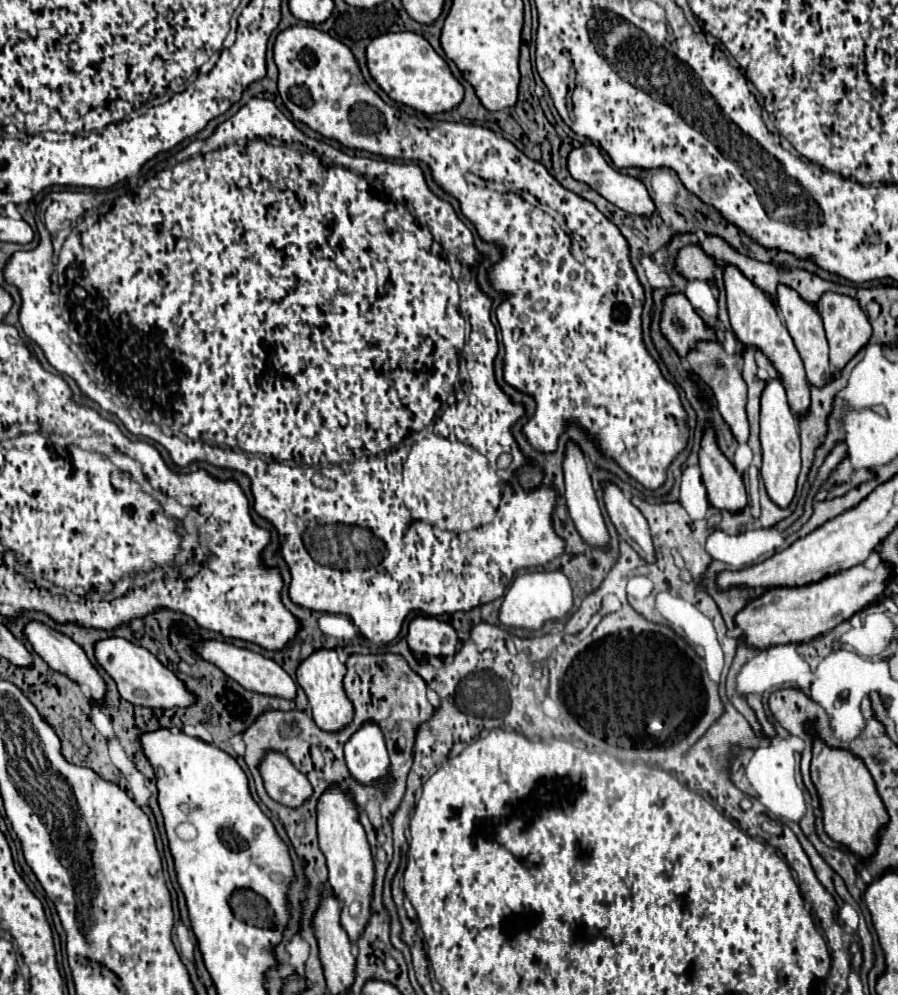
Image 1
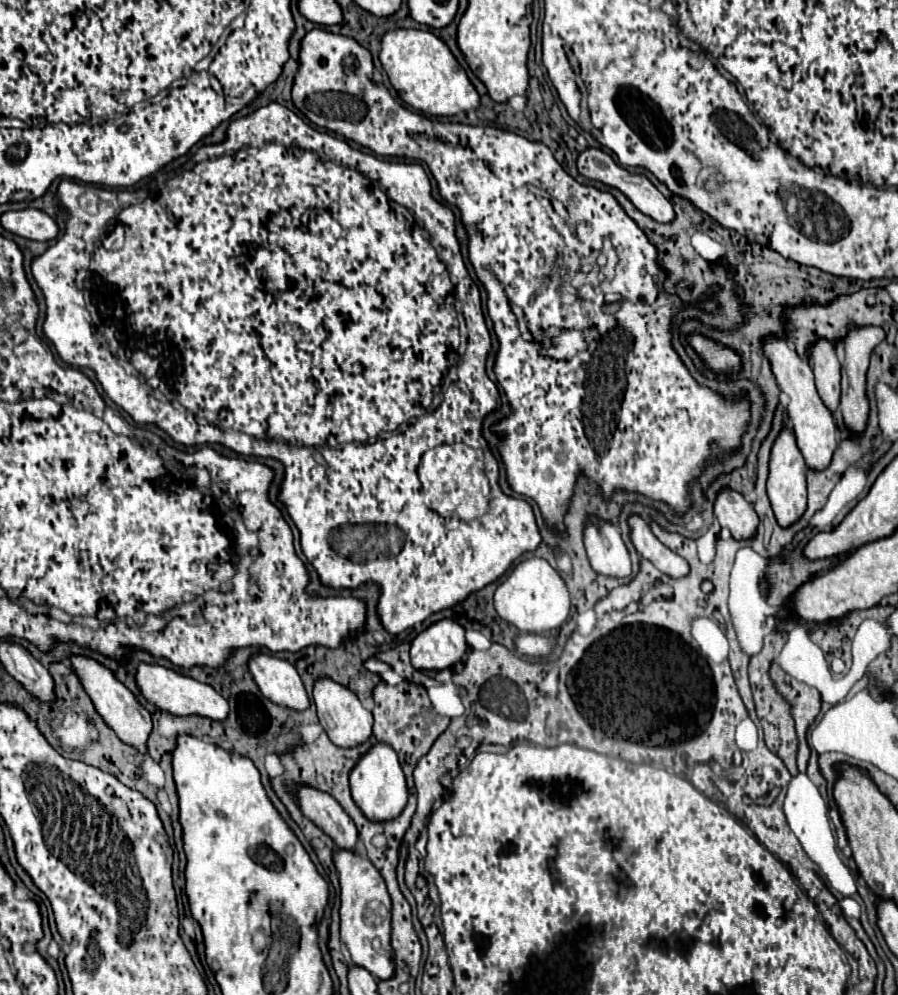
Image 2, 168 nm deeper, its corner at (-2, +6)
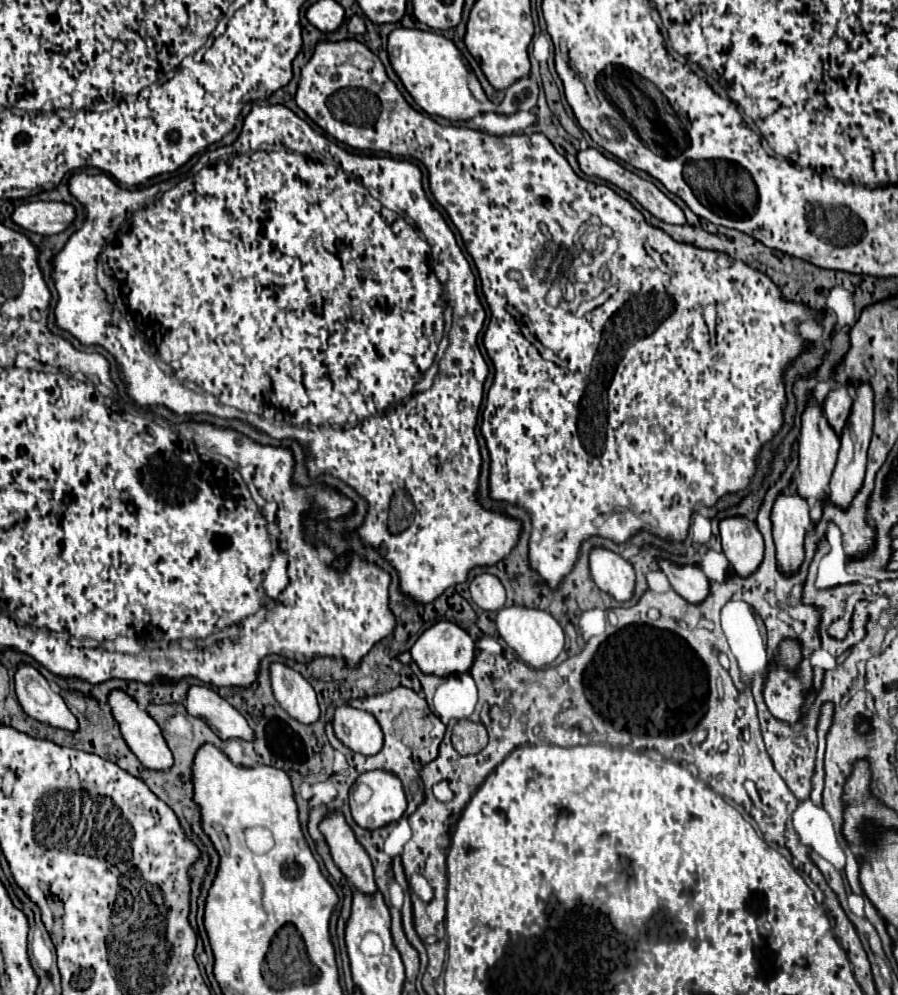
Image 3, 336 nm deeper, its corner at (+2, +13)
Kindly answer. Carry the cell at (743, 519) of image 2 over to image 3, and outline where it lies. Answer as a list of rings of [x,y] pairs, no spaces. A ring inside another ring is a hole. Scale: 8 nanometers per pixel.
[[[728,516],[720,520],[722,550],[738,576],[756,572],[764,554],[764,540],[756,522],[744,516]]]

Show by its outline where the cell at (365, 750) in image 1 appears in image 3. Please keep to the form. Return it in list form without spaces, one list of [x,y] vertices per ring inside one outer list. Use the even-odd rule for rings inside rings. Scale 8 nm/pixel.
[[[370,770],[370,772],[360,774],[356,778],[354,786],[350,788],[348,800],[350,800],[352,818],[356,820],[356,824],[362,828],[368,828],[368,830],[374,830],[374,828],[380,828],[380,826],[400,820],[400,816],[406,810],[404,786],[402,786],[400,778],[390,770]]]

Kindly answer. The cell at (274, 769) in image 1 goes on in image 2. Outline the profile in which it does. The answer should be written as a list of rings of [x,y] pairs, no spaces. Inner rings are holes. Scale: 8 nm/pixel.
[[[300,787],[298,801],[300,801],[302,813],[318,829],[322,829],[338,849],[356,851],[358,831],[354,827],[354,821],[346,815],[346,811],[342,811],[340,803],[334,797],[312,787]]]

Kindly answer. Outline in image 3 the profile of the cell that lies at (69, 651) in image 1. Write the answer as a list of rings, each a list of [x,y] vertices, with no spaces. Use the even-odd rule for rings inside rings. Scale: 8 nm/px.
[[[112,688],[110,694],[108,694],[108,706],[110,706],[110,712],[116,720],[116,724],[120,726],[120,732],[122,732],[122,738],[124,742],[128,744],[128,748],[136,754],[136,758],[146,766],[146,768],[152,768],[152,770],[164,770],[164,768],[170,768],[170,748],[166,748],[166,742],[162,738],[162,730],[160,726],[152,720],[152,716],[146,712],[146,710],[140,710],[138,702],[126,694],[122,688]]]

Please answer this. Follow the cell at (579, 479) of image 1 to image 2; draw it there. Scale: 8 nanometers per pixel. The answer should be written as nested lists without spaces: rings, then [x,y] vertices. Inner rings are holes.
[[[590,521],[584,531],[584,545],[590,565],[596,573],[606,577],[630,577],[632,563],[628,549],[614,525]]]

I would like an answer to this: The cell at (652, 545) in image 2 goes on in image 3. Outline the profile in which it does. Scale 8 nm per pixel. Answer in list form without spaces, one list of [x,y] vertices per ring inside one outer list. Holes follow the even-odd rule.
[[[658,560],[658,566],[666,574],[672,588],[680,596],[690,600],[692,604],[700,604],[708,596],[710,584],[698,564],[678,564],[676,566],[670,560]]]

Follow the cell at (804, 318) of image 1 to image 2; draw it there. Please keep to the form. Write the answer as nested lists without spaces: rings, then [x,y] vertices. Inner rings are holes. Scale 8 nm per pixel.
[[[822,339],[812,347],[810,367],[816,377],[816,387],[818,387],[820,399],[832,413],[836,413],[840,395],[842,395],[842,391],[840,391],[842,375],[840,375],[840,363],[836,357],[834,345],[830,341]]]

